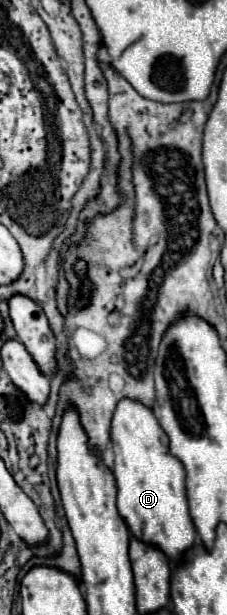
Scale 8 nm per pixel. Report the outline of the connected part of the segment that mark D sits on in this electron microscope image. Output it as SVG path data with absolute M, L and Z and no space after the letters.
M121 399L111 423L111 441L115 449L113 475L117 481L117 509L121 517L137 539L157 543L169 559L177 559L189 543L195 543L195 527L191 519L187 525L185 467L169 453L169 439L153 409L137 399Z

